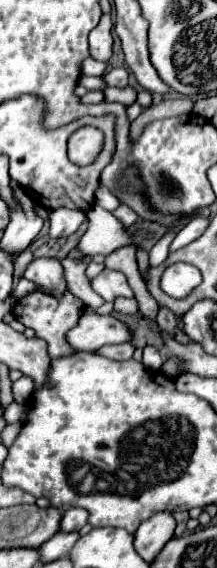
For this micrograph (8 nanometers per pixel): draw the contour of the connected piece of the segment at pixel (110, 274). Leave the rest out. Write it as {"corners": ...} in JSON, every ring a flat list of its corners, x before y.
{"corners":[[104,269,98,277,92,279,92,289,108,303,112,303,116,297,134,297,126,275,122,271,114,271,114,269]]}

